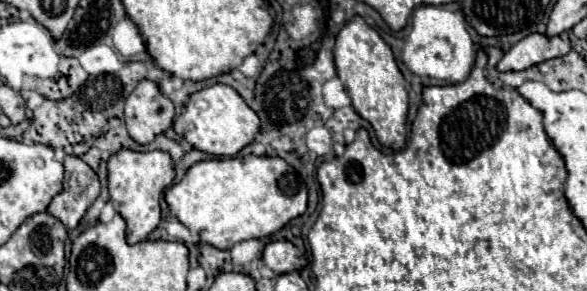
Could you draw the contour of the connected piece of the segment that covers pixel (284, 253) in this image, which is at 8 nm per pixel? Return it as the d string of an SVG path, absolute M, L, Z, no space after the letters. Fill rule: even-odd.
M279 240L279 242L269 242L265 246L263 262L275 274L287 274L293 270L301 270L307 264L307 258L291 242Z

